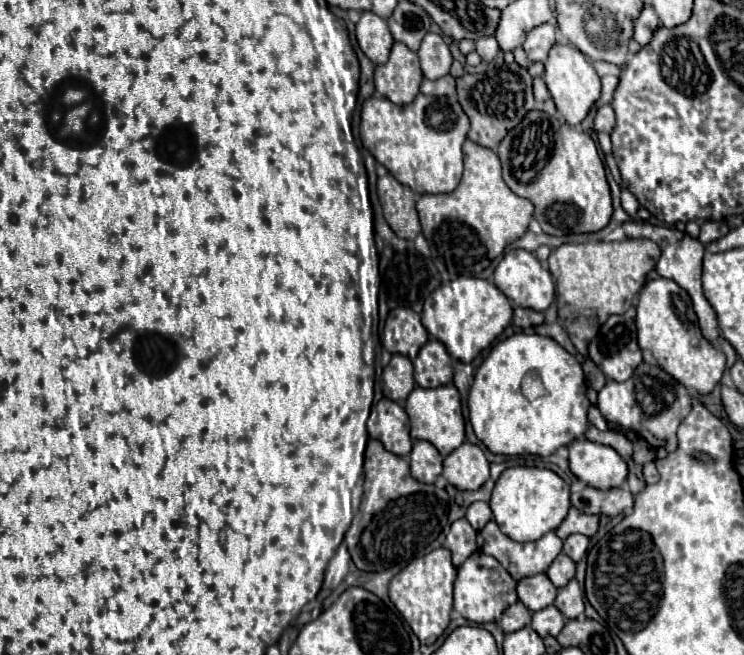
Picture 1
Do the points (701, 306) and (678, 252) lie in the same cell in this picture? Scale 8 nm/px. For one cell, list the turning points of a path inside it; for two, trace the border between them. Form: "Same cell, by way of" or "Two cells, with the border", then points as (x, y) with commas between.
Same cell, by way of (688, 279)

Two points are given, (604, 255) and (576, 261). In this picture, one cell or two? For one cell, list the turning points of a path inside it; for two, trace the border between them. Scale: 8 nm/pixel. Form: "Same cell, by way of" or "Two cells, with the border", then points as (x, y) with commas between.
Same cell, by way of (589, 258)

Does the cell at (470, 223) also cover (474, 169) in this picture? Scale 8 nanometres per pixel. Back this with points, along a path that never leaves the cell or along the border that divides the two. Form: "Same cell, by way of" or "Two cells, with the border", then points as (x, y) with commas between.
Same cell, by way of (475, 190), (484, 181)

